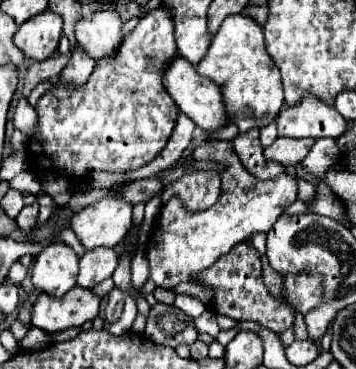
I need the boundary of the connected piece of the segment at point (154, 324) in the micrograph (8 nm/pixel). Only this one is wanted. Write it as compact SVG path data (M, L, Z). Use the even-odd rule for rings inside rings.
M157 302L147 316L145 338L153 344L175 348L179 344L193 344L197 340L197 328L193 318L177 306Z

